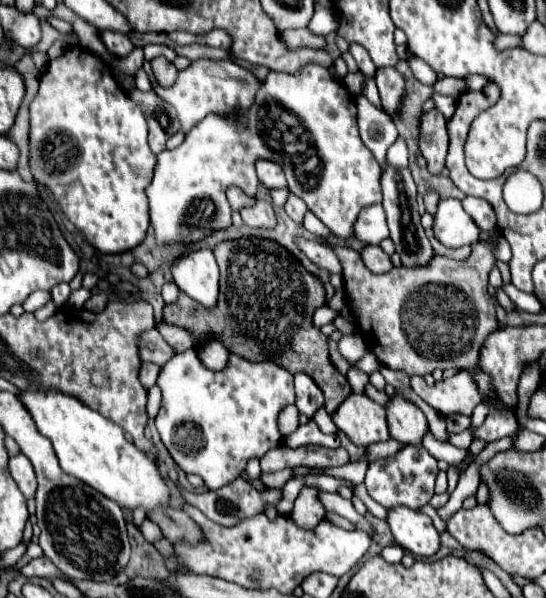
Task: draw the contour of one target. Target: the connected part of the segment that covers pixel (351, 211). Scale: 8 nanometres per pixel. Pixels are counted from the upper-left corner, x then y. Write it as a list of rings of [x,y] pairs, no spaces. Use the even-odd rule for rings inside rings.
[[[307,65],[297,73],[269,71],[263,87],[255,97],[255,105],[249,111],[245,111],[241,117],[229,119],[207,115],[199,125],[193,127],[193,131],[187,133],[185,141],[177,149],[165,149],[157,155],[153,181],[145,189],[155,245],[191,245],[203,241],[213,231],[229,229],[233,223],[225,191],[231,185],[241,185],[245,187],[247,195],[253,197],[257,191],[257,159],[269,159],[285,165],[289,191],[301,197],[307,203],[307,209],[313,211],[337,237],[351,237],[353,221],[357,219],[359,211],[371,203],[381,203],[381,167],[377,165],[377,161],[373,161],[373,153],[369,153],[369,149],[361,145],[357,131],[357,107],[345,85],[319,65]]]

